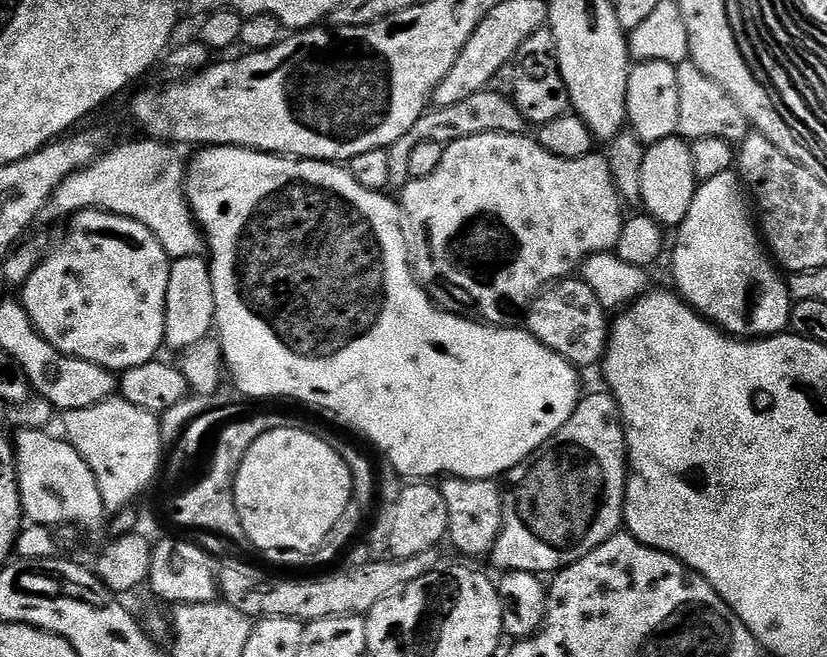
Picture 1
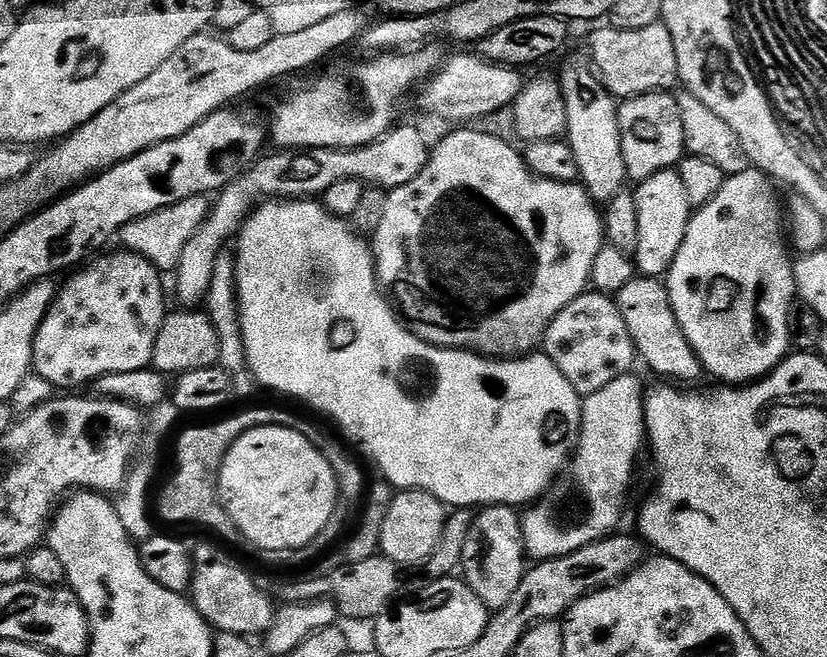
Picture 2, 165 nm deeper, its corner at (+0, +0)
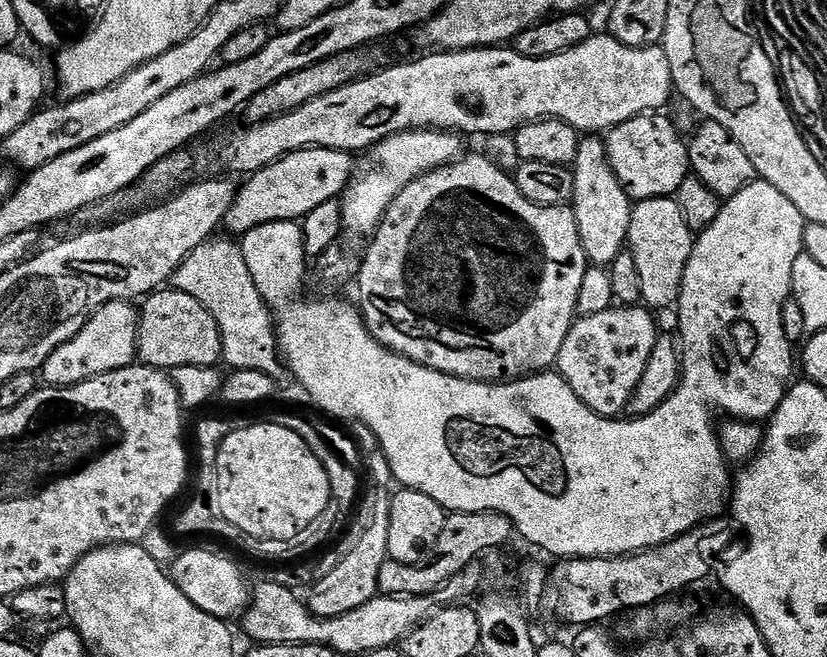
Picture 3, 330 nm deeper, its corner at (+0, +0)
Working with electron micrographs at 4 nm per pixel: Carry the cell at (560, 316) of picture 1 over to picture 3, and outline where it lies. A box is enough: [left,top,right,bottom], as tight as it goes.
[555,306,658,417]

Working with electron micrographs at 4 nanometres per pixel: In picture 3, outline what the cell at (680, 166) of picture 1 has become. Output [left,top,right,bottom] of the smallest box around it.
[627,196,694,309]

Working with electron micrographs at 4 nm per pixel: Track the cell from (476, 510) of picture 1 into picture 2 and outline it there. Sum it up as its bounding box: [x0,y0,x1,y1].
[460,504,526,610]

